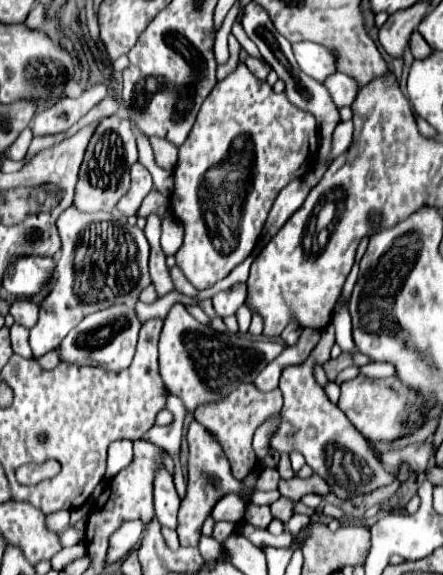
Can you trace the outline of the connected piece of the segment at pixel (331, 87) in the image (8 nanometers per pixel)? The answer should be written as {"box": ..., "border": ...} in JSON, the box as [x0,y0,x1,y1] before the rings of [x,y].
{"box":[323,72,359,108],"border":[[[337,72],[337,74],[333,74],[331,78],[327,78],[327,82],[323,82],[325,86],[327,86],[327,90],[331,92],[331,96],[333,96],[333,100],[335,100],[335,104],[341,108],[341,106],[351,106],[353,102],[355,102],[355,96],[357,96],[357,92],[359,92],[359,84],[351,78],[351,76],[347,76],[347,74],[343,74],[343,72]]]}

